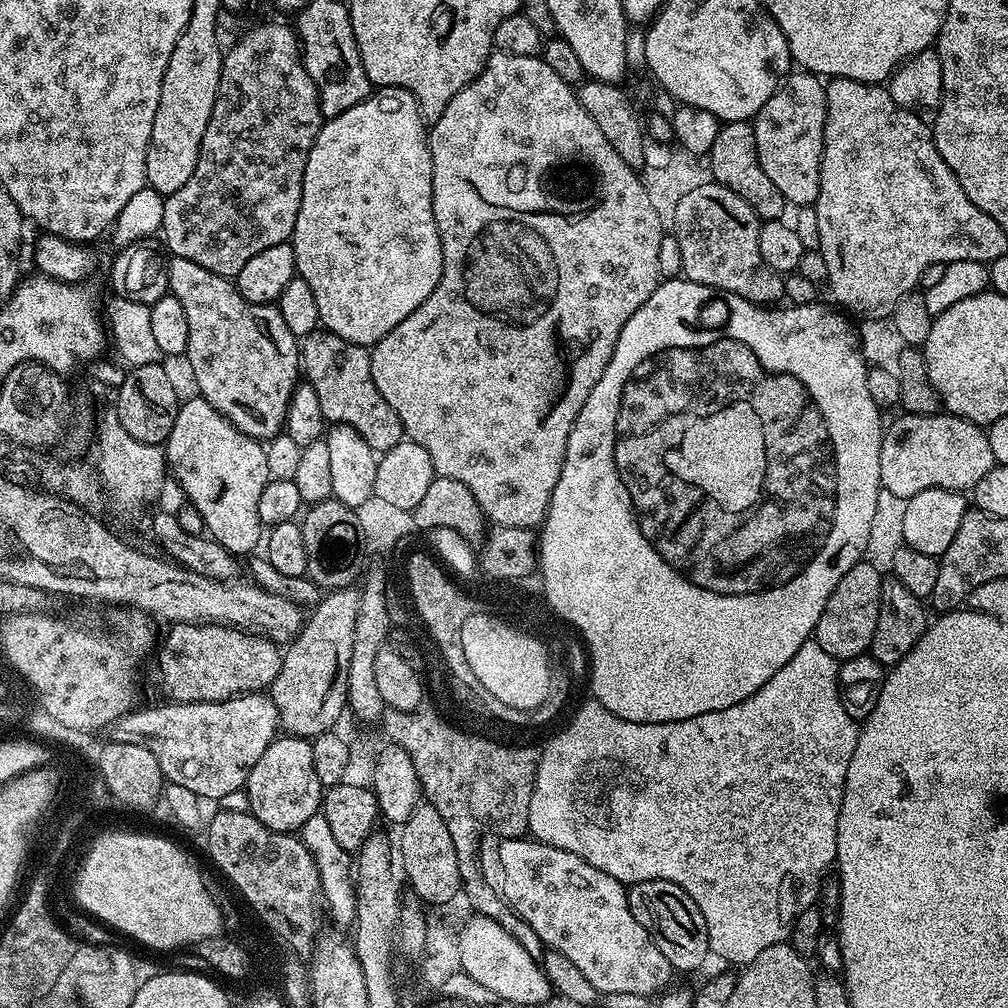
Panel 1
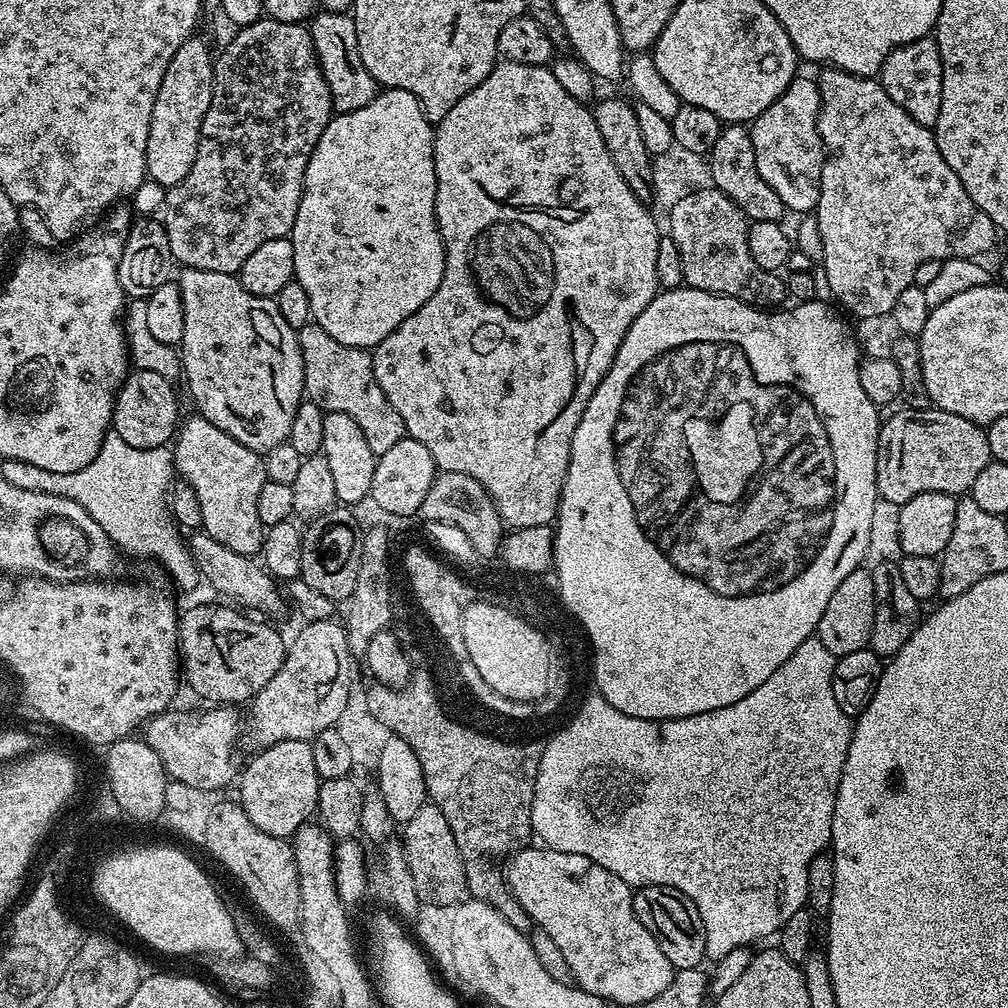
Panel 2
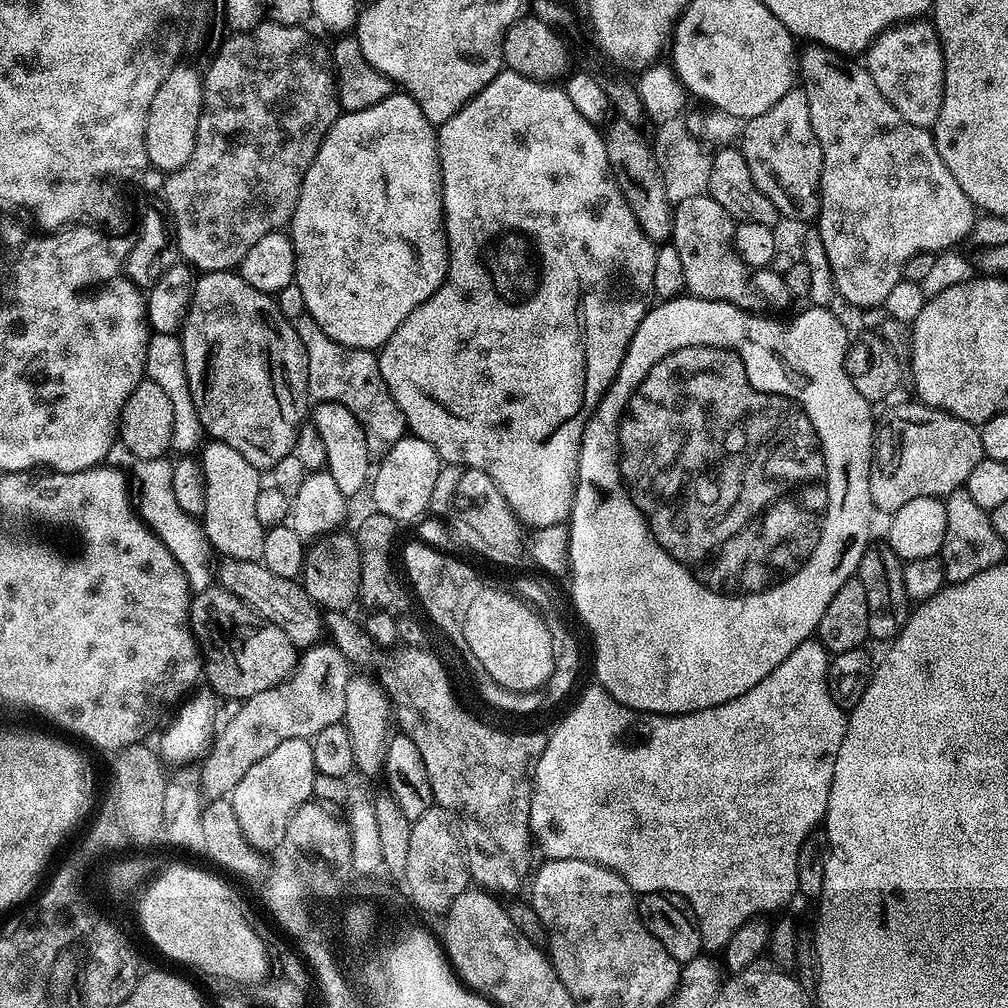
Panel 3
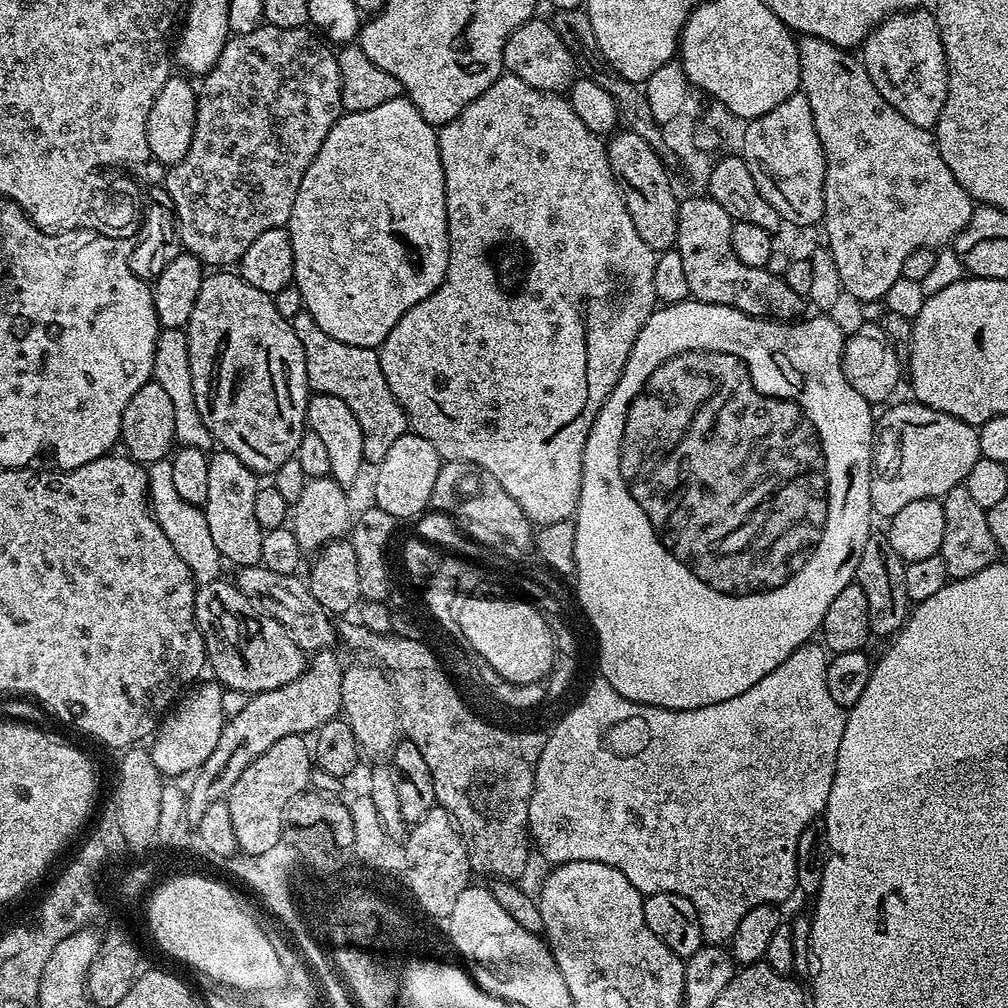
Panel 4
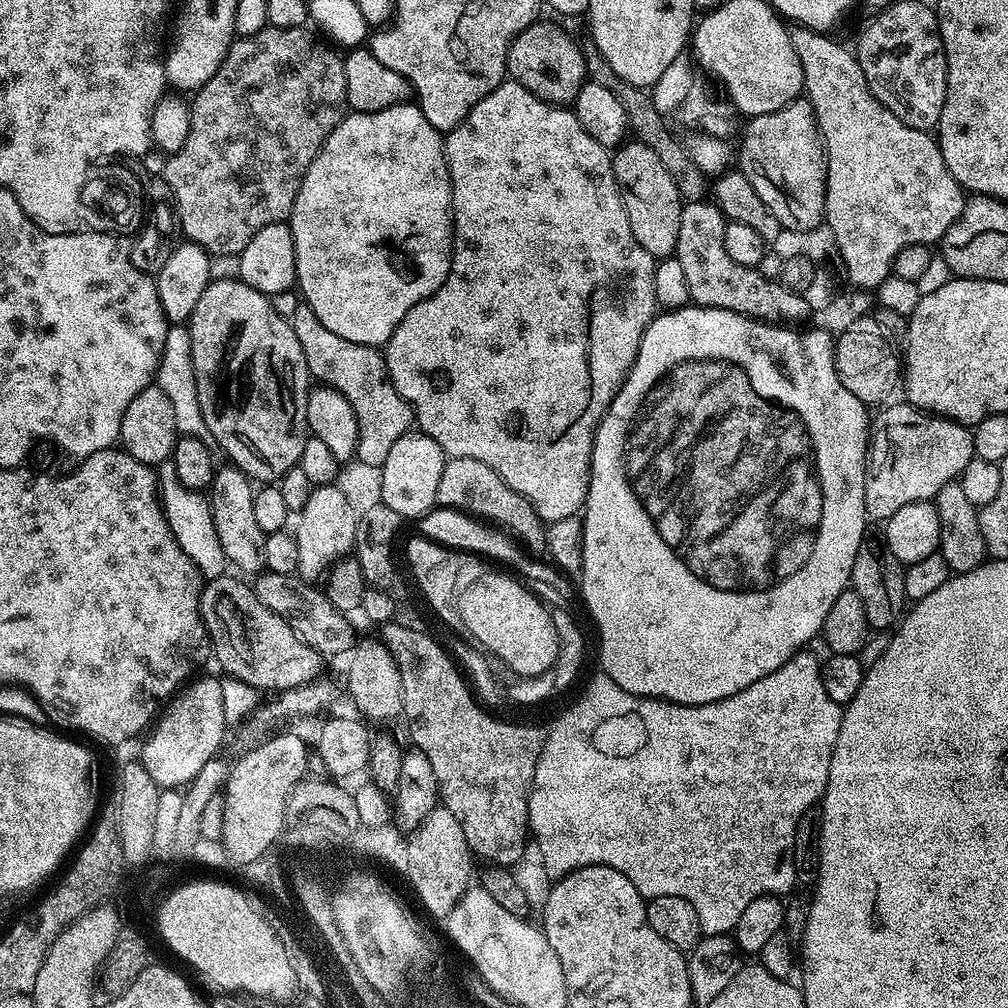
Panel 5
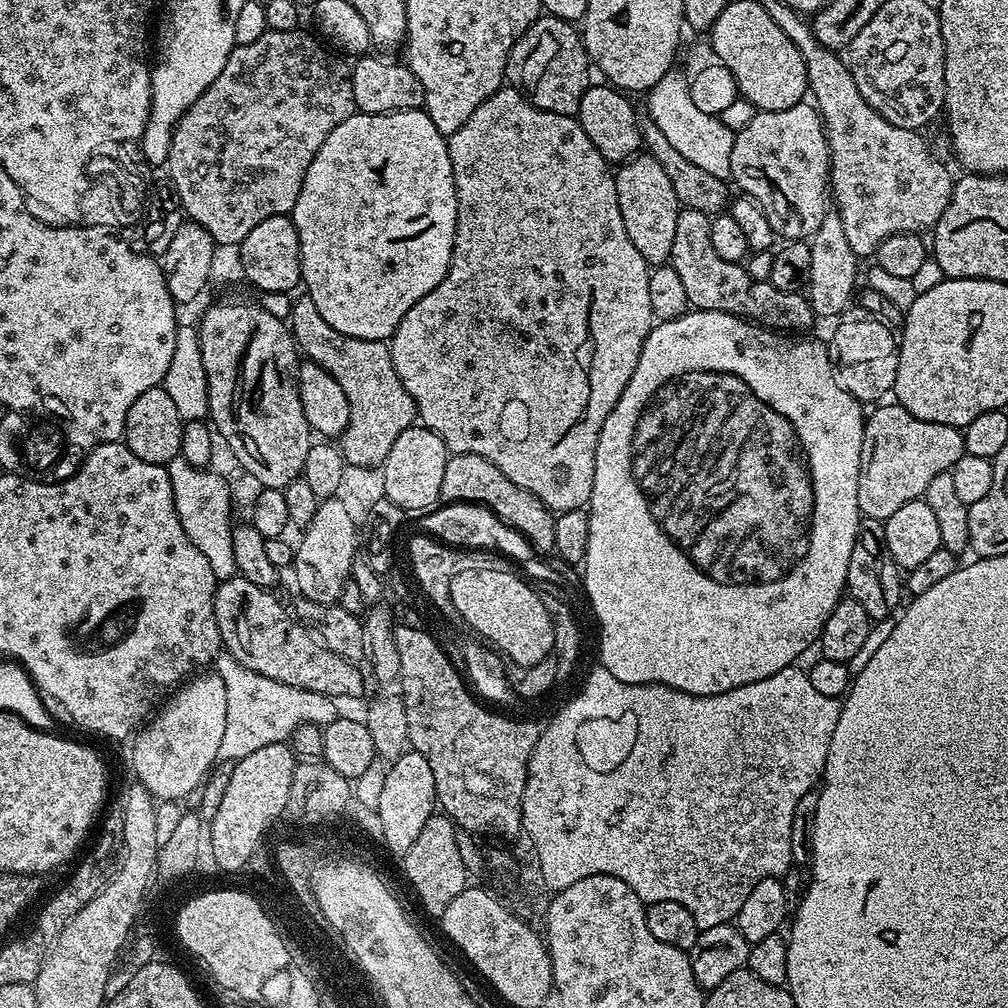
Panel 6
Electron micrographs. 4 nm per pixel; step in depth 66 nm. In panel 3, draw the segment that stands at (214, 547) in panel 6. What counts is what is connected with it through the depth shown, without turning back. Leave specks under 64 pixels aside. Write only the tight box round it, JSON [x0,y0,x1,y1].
[136,458,214,593]

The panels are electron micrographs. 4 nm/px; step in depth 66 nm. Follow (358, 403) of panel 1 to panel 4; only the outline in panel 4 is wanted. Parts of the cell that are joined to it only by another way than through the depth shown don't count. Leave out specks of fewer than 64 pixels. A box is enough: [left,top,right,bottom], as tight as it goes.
[292,311,409,466]

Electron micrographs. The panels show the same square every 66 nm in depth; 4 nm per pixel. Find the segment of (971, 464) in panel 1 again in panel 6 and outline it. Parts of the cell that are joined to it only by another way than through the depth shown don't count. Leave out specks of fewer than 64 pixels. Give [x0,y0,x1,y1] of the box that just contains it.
[858,402,966,521]

